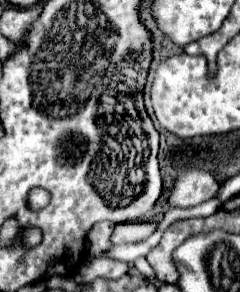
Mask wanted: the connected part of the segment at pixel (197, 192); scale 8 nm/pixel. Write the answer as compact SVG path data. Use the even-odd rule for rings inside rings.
M186 170L178 176L168 204L174 208L192 208L198 206L218 192L220 184L210 172L204 170Z

